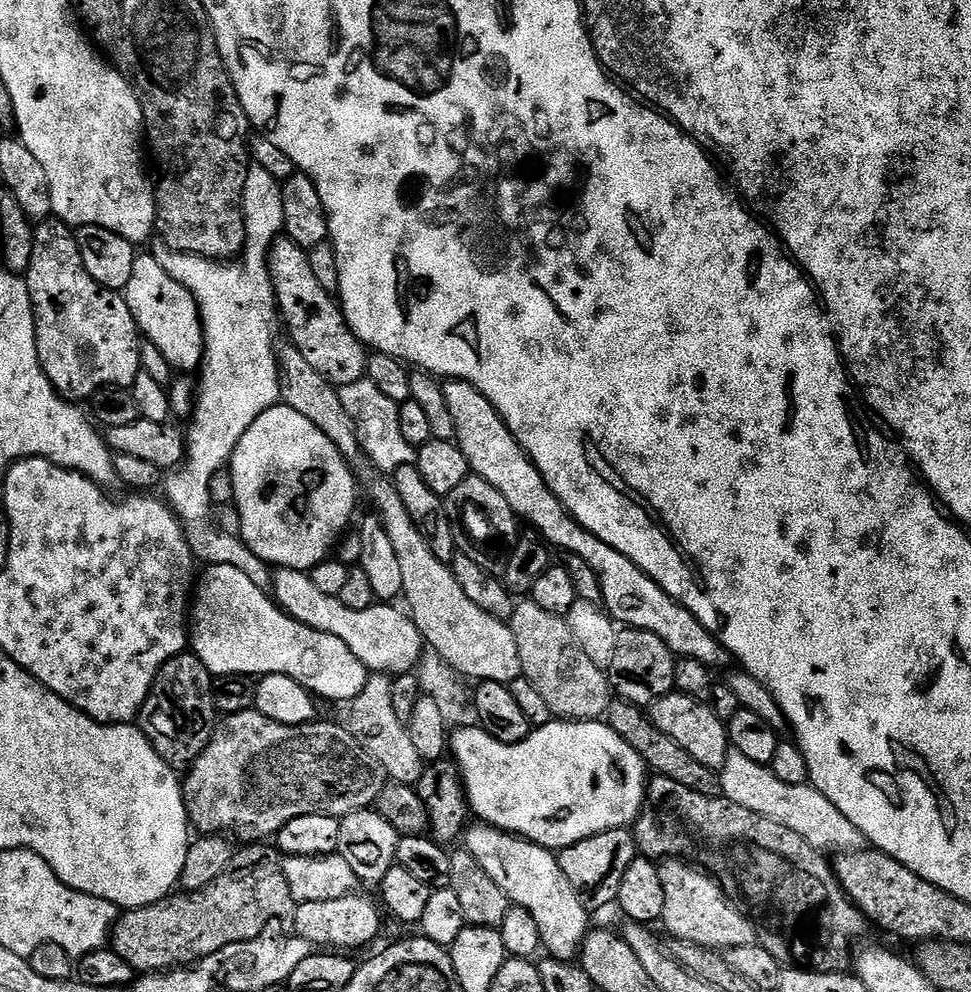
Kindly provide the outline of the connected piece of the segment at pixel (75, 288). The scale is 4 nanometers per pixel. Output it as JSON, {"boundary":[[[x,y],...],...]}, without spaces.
{"boundary":[[[49,218],[35,225],[36,241],[34,242],[34,254],[32,261],[26,273],[28,281],[28,289],[30,290],[30,298],[32,299],[32,309],[36,315],[36,345],[38,346],[38,358],[42,370],[46,374],[46,378],[54,386],[54,390],[59,396],[64,397],[69,402],[91,401],[92,397],[102,388],[122,388],[131,389],[134,378],[138,378],[141,372],[139,352],[142,341],[141,333],[136,327],[136,320],[130,314],[130,306],[125,302],[123,295],[118,292],[112,292],[109,288],[103,288],[98,282],[94,282],[94,278],[90,278],[90,274],[86,274],[86,270],[82,266],[82,254],[78,254],[78,242],[76,241],[73,229],[65,224],[62,220]]]}

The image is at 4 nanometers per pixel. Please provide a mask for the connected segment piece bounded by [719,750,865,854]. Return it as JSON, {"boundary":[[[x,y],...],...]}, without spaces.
{"boundary":[[[729,751],[726,758],[726,766],[719,771],[720,791],[724,799],[730,802],[738,802],[738,806],[746,806],[746,810],[754,810],[766,818],[770,818],[779,824],[785,824],[794,834],[798,834],[810,846],[821,850],[837,848],[837,853],[843,854],[849,850],[856,850],[865,843],[863,834],[826,798],[819,790],[812,787],[811,783],[802,786],[786,786],[786,782],[774,778],[771,767],[750,762],[750,758]]]}

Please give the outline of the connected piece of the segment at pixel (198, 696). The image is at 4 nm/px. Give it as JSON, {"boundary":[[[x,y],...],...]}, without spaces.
{"boundary":[[[185,650],[180,655],[170,658],[156,675],[150,694],[142,706],[138,717],[138,727],[146,739],[154,746],[154,750],[168,764],[177,770],[187,769],[202,754],[202,750],[210,742],[212,733],[218,723],[218,713],[212,681],[214,677],[202,661],[191,651]]]}

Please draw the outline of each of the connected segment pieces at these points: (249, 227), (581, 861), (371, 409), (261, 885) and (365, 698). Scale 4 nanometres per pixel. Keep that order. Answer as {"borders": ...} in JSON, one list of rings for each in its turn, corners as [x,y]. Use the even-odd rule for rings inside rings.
{"borders":[[[[255,166],[249,167],[246,174],[246,186],[244,187],[244,251],[242,253],[242,261],[244,264],[236,264],[240,262],[225,262],[223,260],[208,260],[205,256],[191,256],[185,252],[176,252],[172,248],[167,248],[162,242],[156,242],[151,245],[151,255],[155,256],[158,266],[162,266],[162,270],[166,270],[166,274],[170,274],[170,278],[174,278],[174,282],[183,291],[190,292],[192,297],[196,299],[196,305],[200,307],[200,320],[204,324],[204,362],[198,372],[198,391],[195,393],[195,407],[192,410],[190,423],[186,428],[186,455],[184,463],[179,468],[175,469],[171,474],[165,475],[162,480],[162,492],[166,497],[167,503],[170,505],[173,512],[176,513],[181,524],[184,525],[184,537],[188,539],[188,544],[191,546],[192,551],[197,561],[203,562],[205,565],[209,564],[229,564],[234,566],[234,570],[242,570],[242,574],[246,574],[250,578],[250,582],[264,586],[270,580],[270,568],[263,560],[249,550],[247,544],[240,539],[239,535],[228,532],[220,532],[220,528],[211,520],[214,505],[210,500],[210,478],[218,470],[228,468],[234,450],[238,446],[238,442],[242,442],[242,434],[246,434],[246,430],[250,430],[250,426],[254,426],[254,422],[266,410],[275,408],[277,404],[281,403],[280,398],[280,369],[276,359],[276,349],[278,347],[278,340],[272,337],[272,323],[275,322],[276,316],[278,320],[278,301],[276,292],[272,288],[272,273],[270,271],[270,253],[272,251],[272,243],[278,239],[284,230],[284,215],[282,214],[282,190],[280,189],[281,181],[274,178],[274,174],[269,174],[268,171],[262,170]]],[[[615,828],[602,834],[594,834],[582,842],[574,842],[574,846],[569,848],[559,849],[558,859],[562,874],[566,874],[566,882],[574,886],[585,908],[595,910],[604,908],[607,904],[616,904],[618,886],[622,886],[622,874],[626,874],[626,866],[630,866],[637,855],[635,835],[628,828]]],[[[367,377],[358,382],[341,385],[337,392],[346,409],[346,414],[354,420],[355,430],[358,434],[359,444],[364,452],[375,463],[377,469],[385,474],[396,472],[397,468],[410,465],[416,461],[417,449],[410,446],[399,429],[399,405],[370,382]]],[[[252,842],[241,847],[244,849],[241,852],[239,849],[233,855],[230,866],[226,866],[226,870],[222,870],[222,874],[218,874],[210,886],[200,888],[197,892],[180,896],[169,894],[153,904],[127,909],[112,928],[110,947],[118,954],[118,958],[126,958],[137,974],[147,974],[171,970],[177,966],[191,966],[197,960],[222,950],[222,946],[258,938],[258,934],[262,934],[262,930],[275,921],[272,920],[275,916],[283,912],[291,913],[294,908],[281,853],[275,847],[268,846],[264,842]]],[[[388,674],[369,675],[366,686],[362,686],[362,694],[350,702],[352,713],[346,719],[346,727],[353,738],[380,763],[385,777],[391,783],[415,786],[422,778],[426,761],[418,754],[402,718],[394,714],[392,681],[393,677]]]]}

